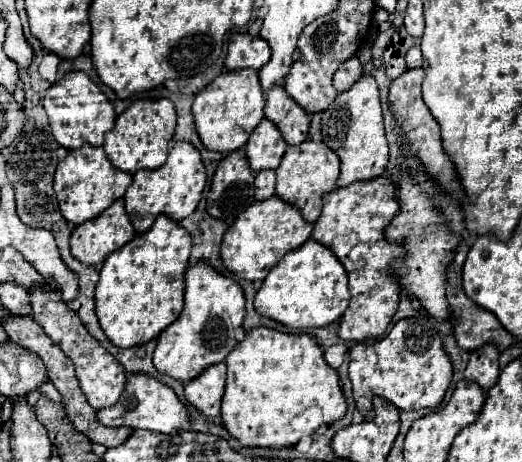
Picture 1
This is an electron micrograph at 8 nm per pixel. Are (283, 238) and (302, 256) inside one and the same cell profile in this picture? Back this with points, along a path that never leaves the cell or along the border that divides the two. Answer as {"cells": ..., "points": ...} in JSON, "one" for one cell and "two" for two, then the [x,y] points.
{"cells":"two","points":[[263,281],[269,274],[269,271],[289,251],[301,247],[303,243],[312,238]]}

